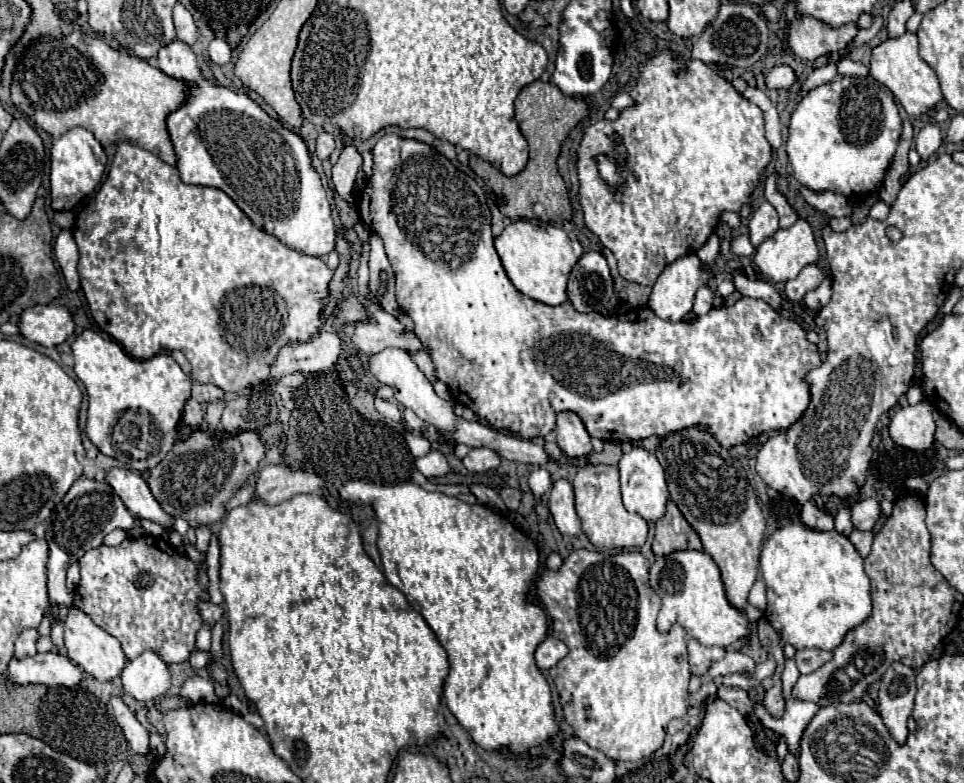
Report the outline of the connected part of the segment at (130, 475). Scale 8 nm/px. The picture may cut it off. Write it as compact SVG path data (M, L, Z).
M112 468L106 472L106 482L122 498L134 518L152 520L164 528L170 528L174 518L166 514L154 500L144 476L130 468Z

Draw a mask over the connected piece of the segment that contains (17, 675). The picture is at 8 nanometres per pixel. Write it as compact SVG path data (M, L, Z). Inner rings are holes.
M46 652L36 654L34 658L10 660L8 678L16 684L46 684L46 686L74 688L82 684L84 674L66 656Z

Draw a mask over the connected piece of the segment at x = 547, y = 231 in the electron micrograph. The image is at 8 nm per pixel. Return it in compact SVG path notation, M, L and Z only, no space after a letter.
M516 220L504 228L504 232L494 240L494 246L508 278L522 294L548 306L566 302L566 282L570 270L580 260L582 250L580 244L572 242L562 228L552 224L538 226L528 220Z

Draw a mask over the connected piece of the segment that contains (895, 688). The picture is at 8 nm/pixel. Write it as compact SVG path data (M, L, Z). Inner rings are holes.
M894 662L880 680L878 712L888 726L896 742L904 742L908 736L906 720L914 708L916 696L916 670Z

